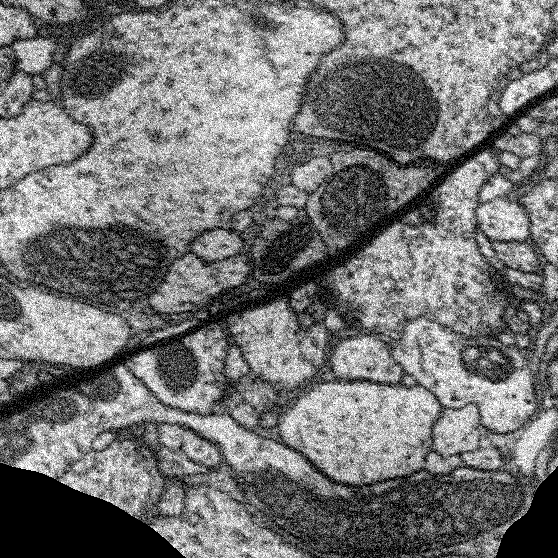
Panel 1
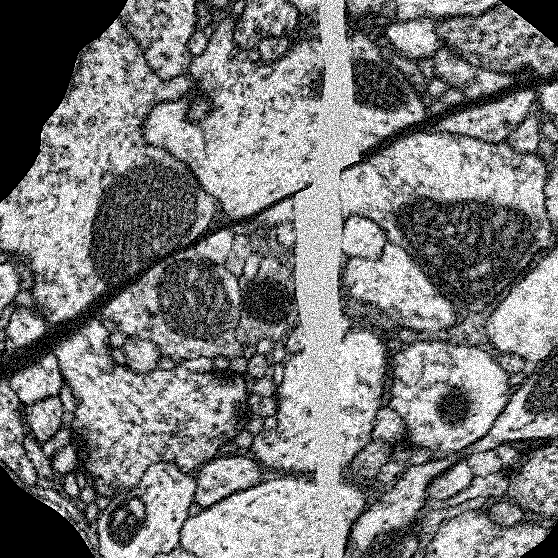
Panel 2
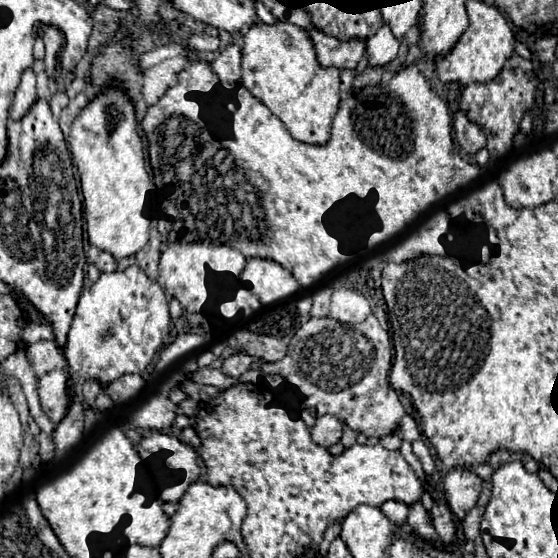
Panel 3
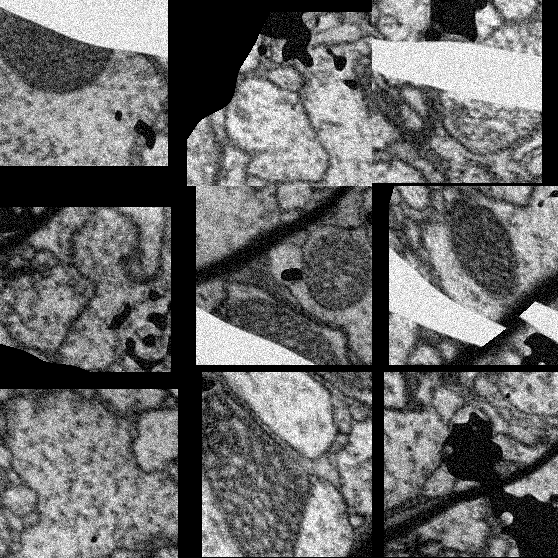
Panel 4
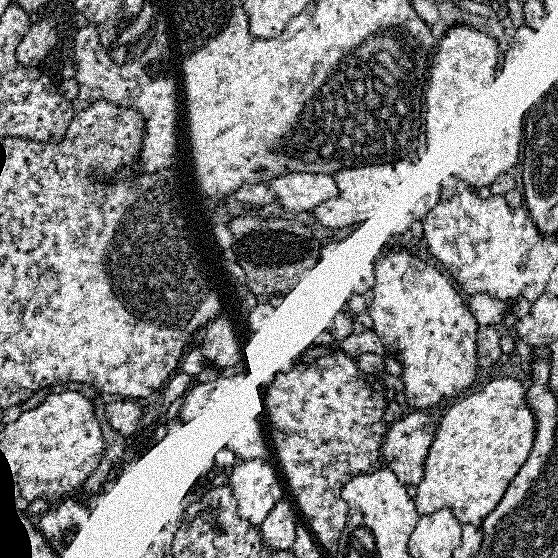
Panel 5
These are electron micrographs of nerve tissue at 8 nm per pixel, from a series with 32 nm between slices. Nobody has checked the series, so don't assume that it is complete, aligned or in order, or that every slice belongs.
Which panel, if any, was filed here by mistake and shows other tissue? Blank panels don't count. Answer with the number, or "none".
none

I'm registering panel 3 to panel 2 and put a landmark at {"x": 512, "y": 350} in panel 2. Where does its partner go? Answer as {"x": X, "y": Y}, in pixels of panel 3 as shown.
{"x": 116, "y": 247}

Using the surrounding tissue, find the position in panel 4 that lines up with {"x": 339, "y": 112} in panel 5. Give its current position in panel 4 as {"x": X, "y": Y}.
{"x": 249, "y": 516}

